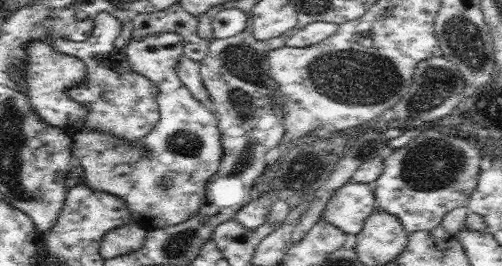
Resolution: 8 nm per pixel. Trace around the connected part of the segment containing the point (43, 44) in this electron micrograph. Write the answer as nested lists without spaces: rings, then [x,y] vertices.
[[[32,41],[27,44],[26,54],[27,69],[25,70],[25,94],[33,112],[44,123],[55,126],[56,128],[64,128],[70,135],[79,132],[85,127],[88,107],[82,106],[79,102],[70,98],[67,90],[75,87],[87,77],[87,68],[85,62],[81,58],[62,54],[54,50],[51,41]]]

